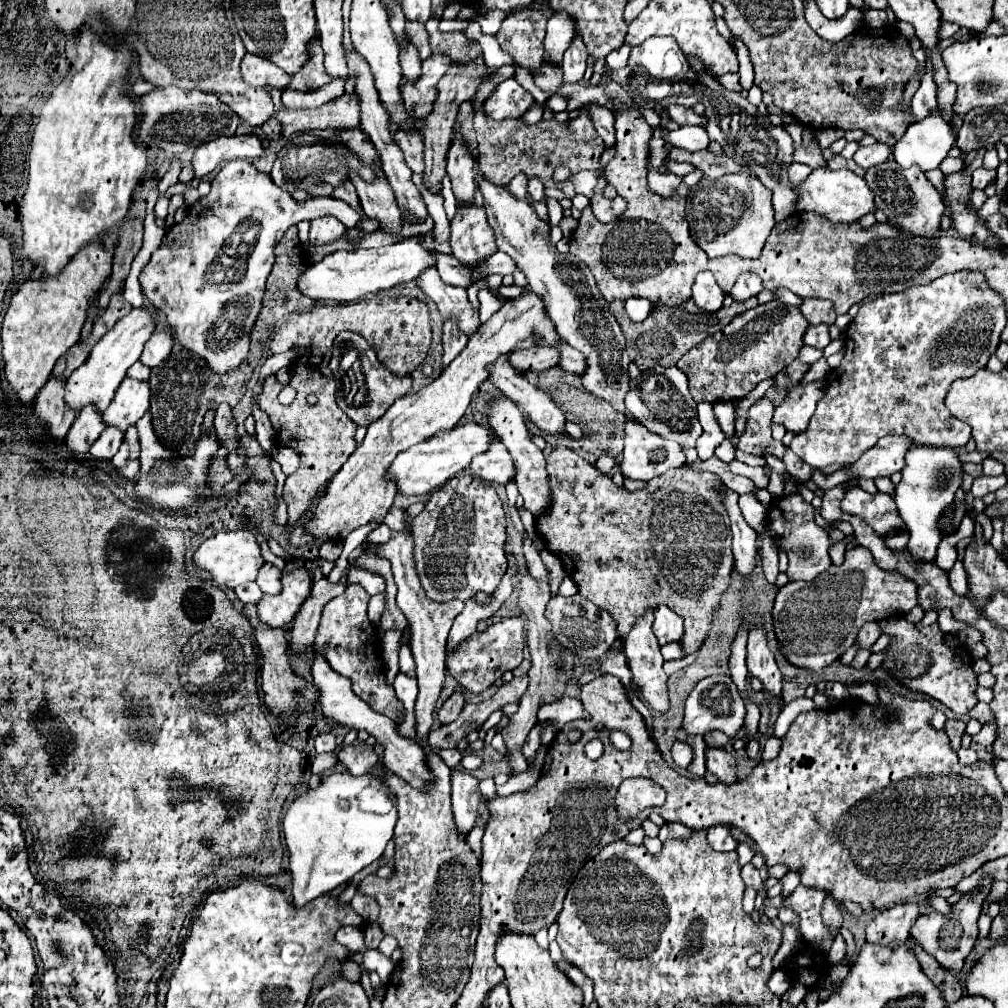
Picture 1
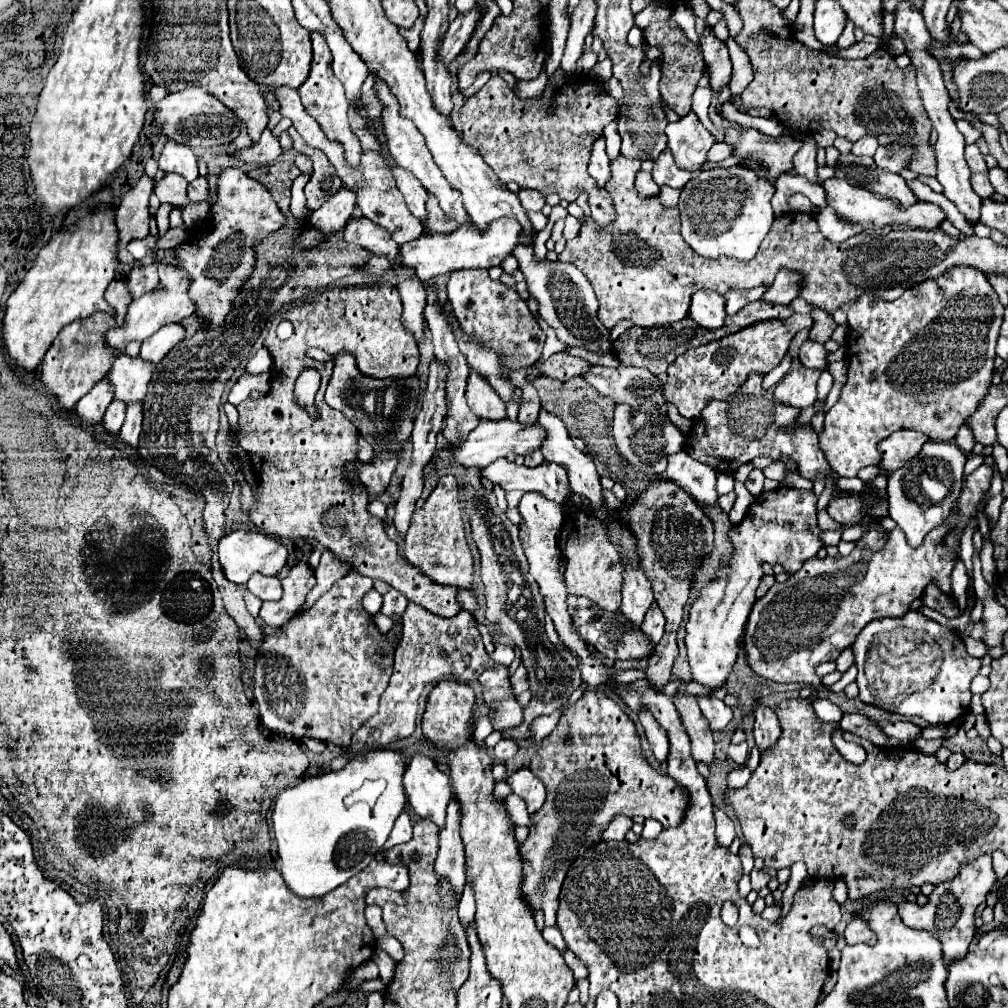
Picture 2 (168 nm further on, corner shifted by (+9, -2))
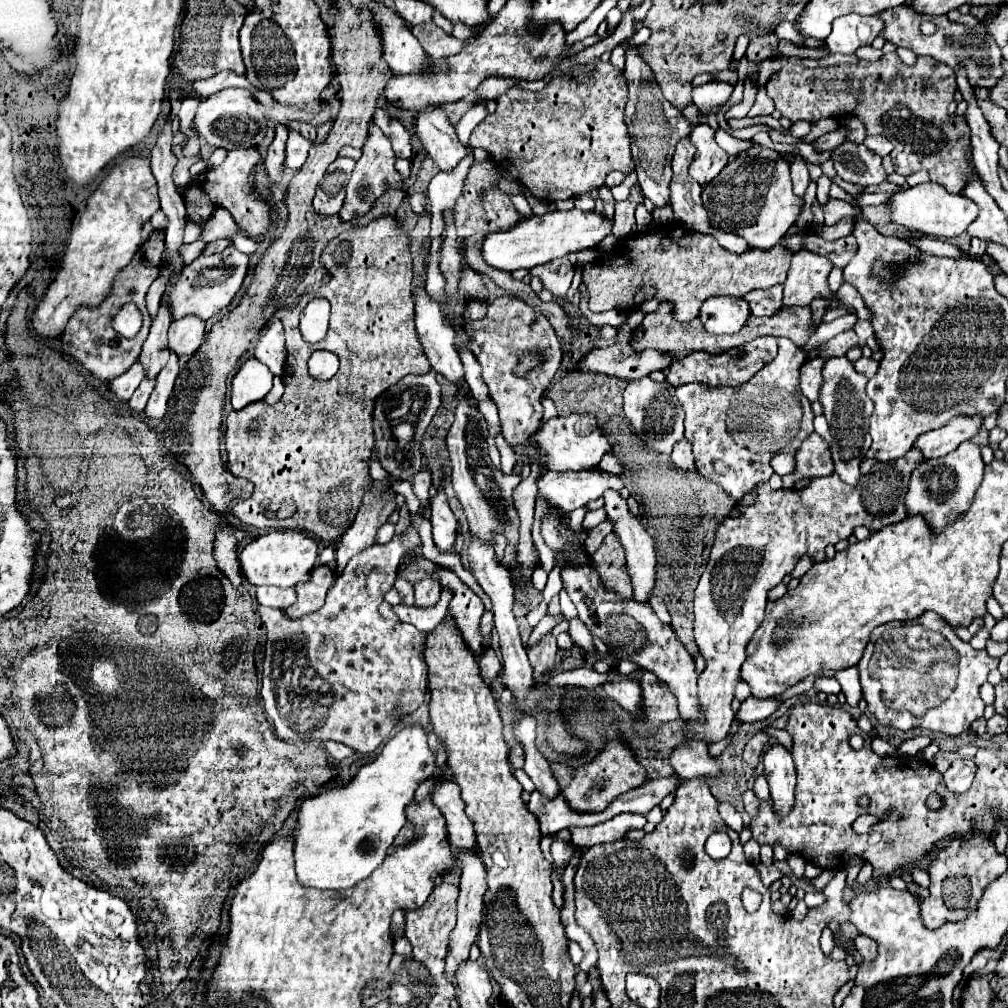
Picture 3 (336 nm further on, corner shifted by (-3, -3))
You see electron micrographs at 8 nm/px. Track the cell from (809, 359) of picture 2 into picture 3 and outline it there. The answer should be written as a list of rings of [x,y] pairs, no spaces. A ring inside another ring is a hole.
[[[846,356],[828,358],[822,368],[822,376],[824,376],[824,386],[820,390],[820,402],[824,406],[824,416],[828,420],[830,432],[834,436],[834,442],[830,448],[832,460],[834,460],[834,472],[846,484],[856,486],[860,480],[860,462],[866,456],[872,442],[868,434],[868,418],[872,414],[872,402],[864,392],[868,378],[860,376],[854,370],[854,364]]]

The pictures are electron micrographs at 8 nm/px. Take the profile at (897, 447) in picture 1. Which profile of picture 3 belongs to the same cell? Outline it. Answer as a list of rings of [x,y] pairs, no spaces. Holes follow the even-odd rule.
[[[956,416],[954,420],[950,420],[950,424],[942,426],[940,430],[932,430],[922,434],[914,448],[918,448],[924,458],[940,458],[952,450],[958,448],[960,442],[970,440],[982,426],[982,418],[978,416]]]

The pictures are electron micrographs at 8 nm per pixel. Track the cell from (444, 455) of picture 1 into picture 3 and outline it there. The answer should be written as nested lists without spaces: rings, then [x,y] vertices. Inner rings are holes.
[[[572,414],[572,416],[556,416],[548,422],[540,424],[540,432],[534,436],[536,444],[540,444],[540,452],[548,460],[548,470],[588,470],[596,468],[604,452],[612,452],[610,442],[602,434],[596,418],[592,414]]]

